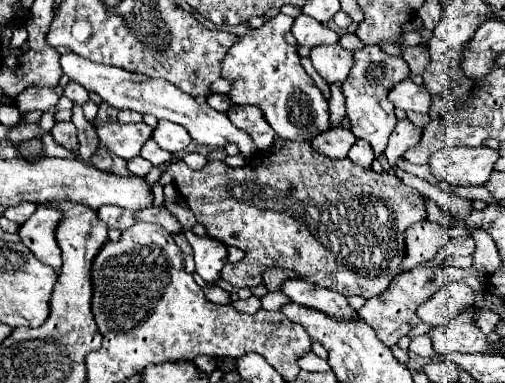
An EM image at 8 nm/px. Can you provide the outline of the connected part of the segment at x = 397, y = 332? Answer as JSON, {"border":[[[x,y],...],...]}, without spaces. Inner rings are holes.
{"border":[[[424,263],[424,265],[420,265],[420,267],[416,267],[416,269],[408,271],[408,273],[402,273],[400,277],[396,277],[390,283],[390,287],[382,295],[368,299],[364,303],[364,307],[358,311],[358,315],[368,325],[374,327],[378,339],[384,345],[392,347],[394,343],[398,343],[400,337],[404,337],[414,325],[420,323],[418,315],[416,315],[416,307],[420,303],[424,303],[424,299],[430,299],[430,295],[434,291],[438,291],[444,283],[448,283],[448,281],[462,281],[462,283],[470,283],[470,287],[474,291],[484,291],[484,287],[486,287],[486,275],[484,273],[478,273],[474,267],[470,267],[470,269],[452,269],[452,267],[444,267],[442,269],[442,267],[444,265],[430,267],[430,263]]]}

